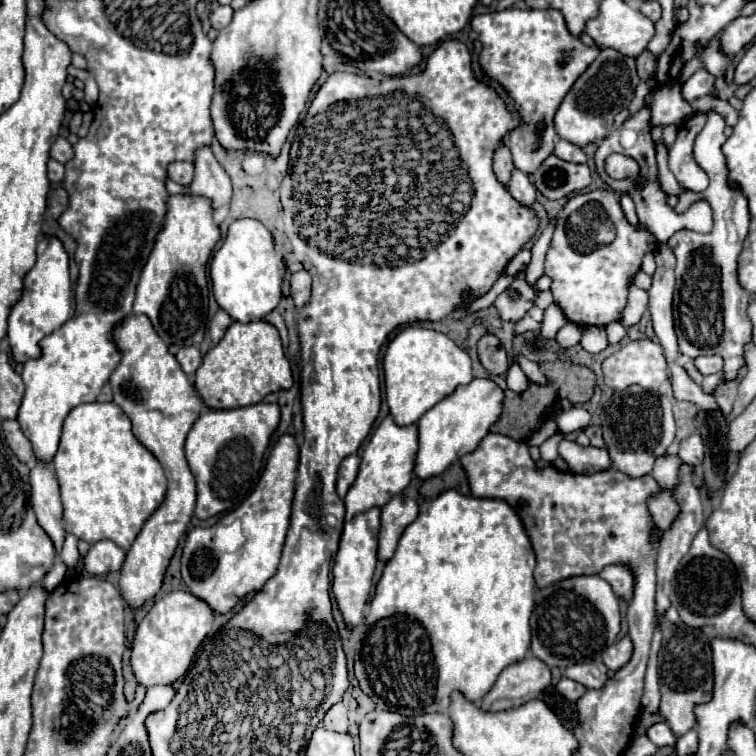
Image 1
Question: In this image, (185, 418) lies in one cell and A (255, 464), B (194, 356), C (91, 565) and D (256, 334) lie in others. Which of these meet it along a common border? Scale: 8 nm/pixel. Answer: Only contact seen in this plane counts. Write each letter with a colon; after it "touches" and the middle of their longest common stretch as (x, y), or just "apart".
A: touches (187, 461)
B: touches (181, 367)
C: touches (123, 562)
D: touches (198, 393)

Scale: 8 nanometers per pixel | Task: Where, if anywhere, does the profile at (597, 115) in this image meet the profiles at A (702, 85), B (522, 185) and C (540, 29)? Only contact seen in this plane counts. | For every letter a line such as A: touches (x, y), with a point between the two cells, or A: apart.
A: apart
B: apart
C: touches (569, 91)

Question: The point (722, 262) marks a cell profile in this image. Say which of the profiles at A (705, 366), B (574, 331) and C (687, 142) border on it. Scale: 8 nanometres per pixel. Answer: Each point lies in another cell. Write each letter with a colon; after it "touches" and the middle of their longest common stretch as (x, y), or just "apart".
A: touches (712, 354)
B: apart
C: touches (697, 162)

